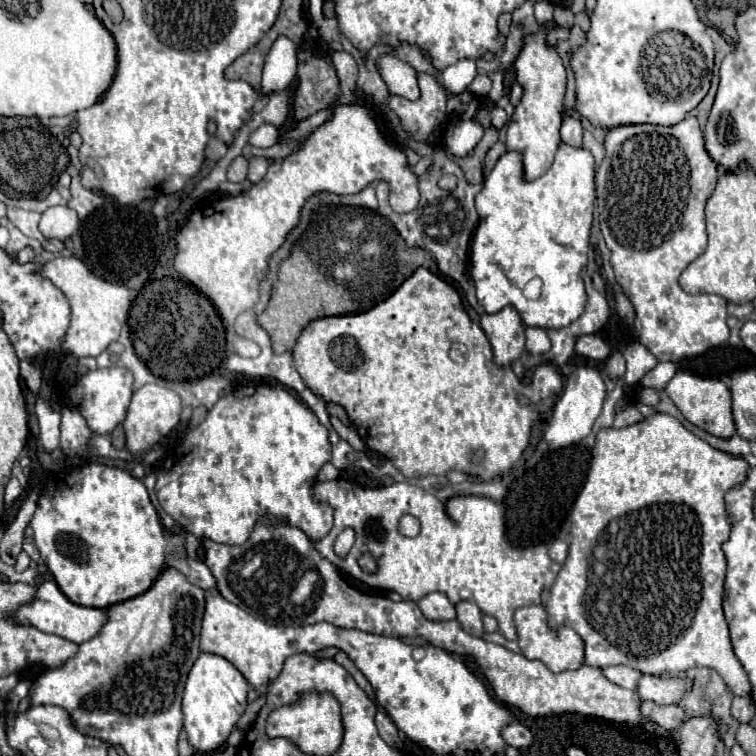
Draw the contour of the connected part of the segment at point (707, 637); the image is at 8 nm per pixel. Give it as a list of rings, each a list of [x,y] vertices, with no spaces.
[[[655,414],[651,418],[645,418],[639,424],[633,424],[627,428],[605,428],[597,434],[595,446],[591,450],[589,474],[587,474],[585,486],[583,486],[581,494],[577,496],[577,500],[573,504],[573,512],[571,512],[569,554],[561,566],[561,572],[559,572],[555,584],[551,586],[549,600],[545,602],[547,624],[551,628],[567,626],[567,628],[573,628],[581,636],[581,640],[585,644],[583,664],[597,666],[597,668],[623,664],[623,666],[635,668],[641,674],[649,674],[649,676],[679,674],[679,672],[687,672],[689,668],[695,668],[695,666],[707,666],[721,674],[721,678],[725,680],[725,684],[729,686],[729,690],[733,694],[747,696],[747,698],[751,696],[751,684],[747,680],[743,666],[739,664],[739,660],[733,654],[731,640],[729,640],[729,628],[727,628],[723,608],[721,608],[723,580],[725,580],[725,572],[727,572],[727,562],[725,562],[725,554],[723,554],[721,546],[723,546],[723,542],[729,540],[729,532],[731,532],[723,496],[727,494],[727,490],[739,486],[745,480],[745,476],[747,476],[747,462],[743,458],[733,458],[725,452],[711,448],[707,442],[703,442],[701,438],[691,434],[677,418],[673,418],[669,414]]]

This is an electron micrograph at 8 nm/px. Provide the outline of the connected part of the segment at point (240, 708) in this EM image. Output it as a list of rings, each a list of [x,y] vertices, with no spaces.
[[[199,654],[183,692],[183,728],[193,750],[203,754],[217,752],[227,744],[231,730],[237,726],[247,708],[247,690],[247,680],[229,660],[217,654]]]

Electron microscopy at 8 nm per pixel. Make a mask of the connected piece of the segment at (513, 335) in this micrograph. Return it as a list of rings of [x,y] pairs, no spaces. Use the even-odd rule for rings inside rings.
[[[507,306],[497,314],[481,316],[481,328],[493,346],[493,362],[497,366],[507,368],[525,352],[525,326],[515,308]]]

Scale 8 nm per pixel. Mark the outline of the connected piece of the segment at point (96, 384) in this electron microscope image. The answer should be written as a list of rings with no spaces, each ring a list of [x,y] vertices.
[[[109,366],[103,370],[87,372],[71,386],[71,402],[77,404],[77,410],[83,414],[83,418],[87,420],[87,426],[91,428],[93,434],[99,434],[99,436],[111,434],[113,428],[125,420],[127,406],[129,406],[131,394],[133,394],[131,384],[133,384],[133,376],[127,368]]]

